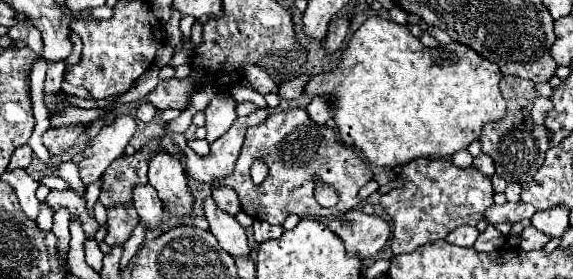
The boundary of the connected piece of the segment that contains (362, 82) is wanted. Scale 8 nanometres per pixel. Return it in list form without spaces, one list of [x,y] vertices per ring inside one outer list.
[[[370,17],[360,25],[358,31],[354,31],[338,67],[314,75],[304,87],[304,93],[330,97],[336,133],[344,145],[360,149],[362,155],[374,165],[394,167],[418,157],[450,157],[458,149],[466,149],[468,143],[476,141],[486,123],[498,121],[506,113],[506,105],[498,87],[500,79],[502,73],[496,63],[482,59],[474,49],[462,43],[430,49],[422,45],[408,31],[408,27],[390,19]]]

